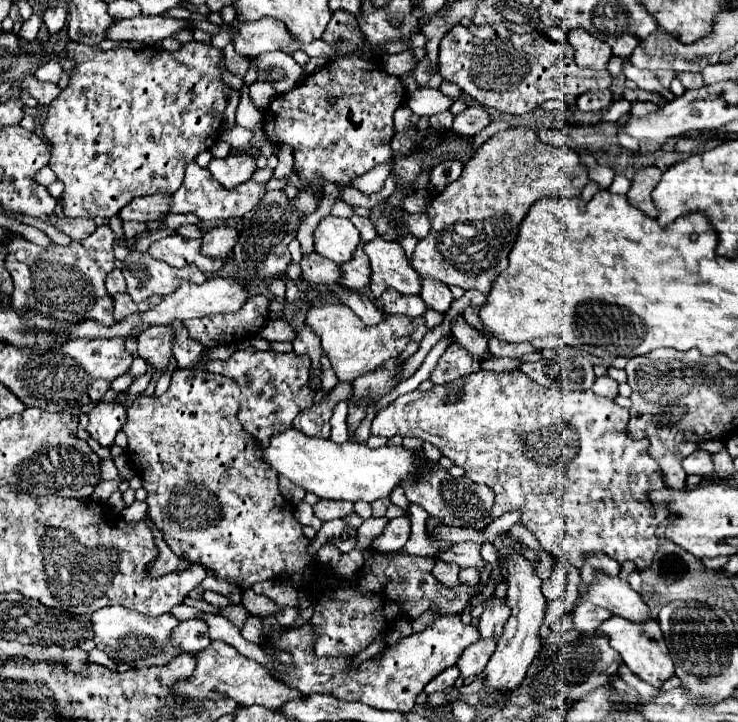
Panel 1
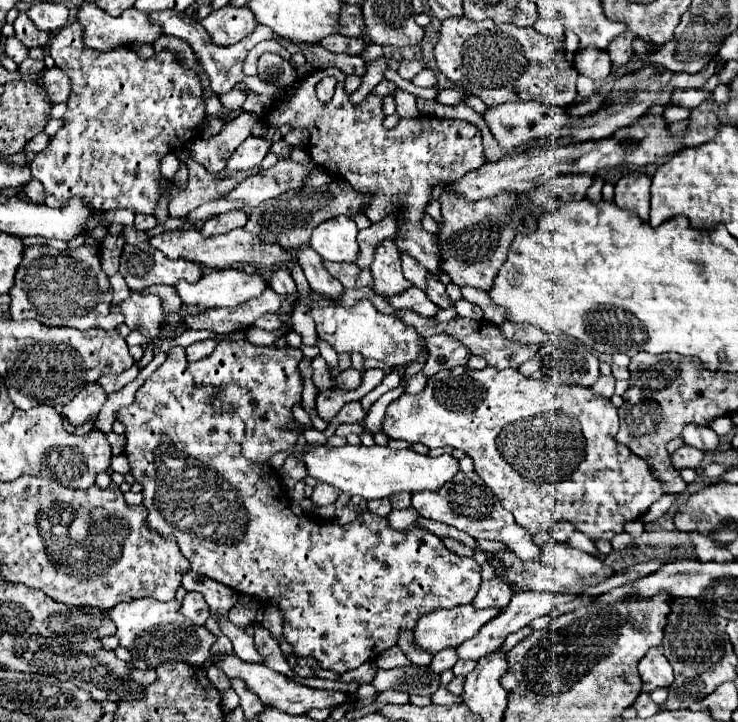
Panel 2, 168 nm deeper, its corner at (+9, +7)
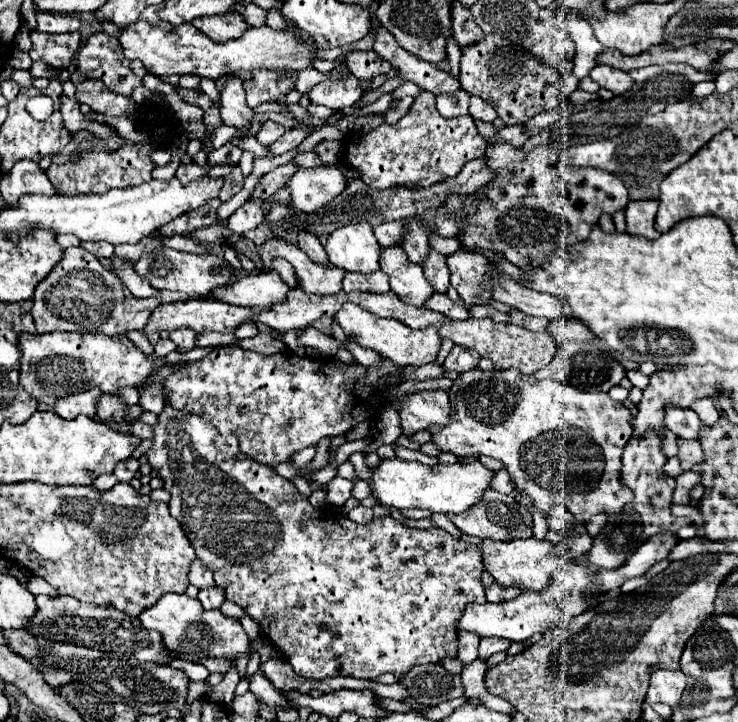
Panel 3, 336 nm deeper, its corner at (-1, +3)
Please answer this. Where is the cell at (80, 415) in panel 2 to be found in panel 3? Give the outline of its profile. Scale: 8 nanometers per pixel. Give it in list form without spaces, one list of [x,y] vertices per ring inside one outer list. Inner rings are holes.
[[[90,388],[86,392],[80,394],[70,394],[62,400],[56,402],[54,412],[66,420],[72,420],[76,416],[88,416],[88,418],[96,418],[96,408],[98,408],[98,400],[100,400],[102,392],[100,388]]]

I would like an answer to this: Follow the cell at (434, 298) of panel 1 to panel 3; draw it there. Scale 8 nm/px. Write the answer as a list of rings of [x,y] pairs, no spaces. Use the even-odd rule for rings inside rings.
[[[420,216],[408,220],[410,224],[410,232],[406,236],[406,242],[402,244],[402,248],[408,254],[408,260],[414,264],[424,264],[424,260],[428,258],[430,252],[430,244],[428,244],[428,230],[422,224]]]

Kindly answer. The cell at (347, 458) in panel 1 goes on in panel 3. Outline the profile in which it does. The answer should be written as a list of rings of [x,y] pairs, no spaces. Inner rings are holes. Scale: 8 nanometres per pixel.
[[[400,458],[380,460],[376,468],[370,470],[370,492],[372,496],[392,508],[426,508],[440,514],[460,514],[472,504],[476,504],[486,488],[490,488],[492,470],[486,470],[480,460],[466,464],[434,464],[426,466],[420,462],[406,462]]]

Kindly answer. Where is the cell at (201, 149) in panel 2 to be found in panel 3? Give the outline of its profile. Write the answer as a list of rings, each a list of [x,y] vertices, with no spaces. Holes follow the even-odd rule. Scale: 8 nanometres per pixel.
[[[230,164],[230,166],[232,166],[232,172],[228,176],[222,176],[224,188],[220,190],[220,196],[218,196],[222,202],[228,200],[228,198],[232,198],[244,186],[244,174],[242,174],[240,166],[238,164]]]

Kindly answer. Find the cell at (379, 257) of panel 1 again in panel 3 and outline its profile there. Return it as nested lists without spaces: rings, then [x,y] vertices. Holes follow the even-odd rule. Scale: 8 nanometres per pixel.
[[[390,246],[382,250],[380,270],[390,278],[390,288],[404,300],[404,304],[422,306],[434,292],[424,278],[422,266],[412,264],[400,246]]]

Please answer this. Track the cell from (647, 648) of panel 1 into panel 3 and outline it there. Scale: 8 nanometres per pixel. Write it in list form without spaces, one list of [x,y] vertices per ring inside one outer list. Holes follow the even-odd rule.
[[[664,668],[652,672],[650,676],[650,686],[648,686],[648,694],[646,694],[646,702],[654,704],[654,702],[666,702],[670,706],[680,702],[680,696],[686,688],[686,676],[682,670],[676,672],[668,672]]]

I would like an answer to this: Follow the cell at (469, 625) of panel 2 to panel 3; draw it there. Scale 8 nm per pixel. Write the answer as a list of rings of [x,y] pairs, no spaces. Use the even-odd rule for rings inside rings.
[[[564,564],[554,572],[552,584],[544,592],[522,592],[516,600],[498,602],[498,604],[468,604],[462,612],[456,630],[472,632],[478,636],[500,636],[508,640],[528,640],[536,632],[546,632],[556,622],[558,626],[566,626],[570,618],[582,614],[588,608],[588,598],[582,598],[580,592],[592,586],[594,570],[584,568],[580,564]]]

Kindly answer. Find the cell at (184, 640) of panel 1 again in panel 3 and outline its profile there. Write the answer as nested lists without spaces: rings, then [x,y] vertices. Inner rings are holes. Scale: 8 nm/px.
[[[214,586],[214,588],[204,588],[204,590],[200,590],[198,600],[202,602],[202,606],[204,606],[206,610],[220,608],[222,602],[224,602],[224,590],[218,588],[218,586]]]

